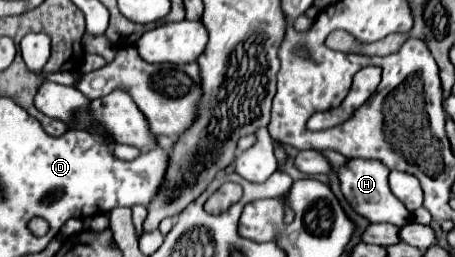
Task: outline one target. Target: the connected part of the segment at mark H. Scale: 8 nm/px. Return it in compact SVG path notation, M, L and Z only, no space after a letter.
M349 159L343 167L337 167L333 171L339 177L339 187L345 201L351 203L351 207L355 207L357 215L369 219L369 223L391 223L391 225L403 227L403 223L411 221L411 213L407 211L407 207L391 193L389 183L387 183L389 169L381 161Z

